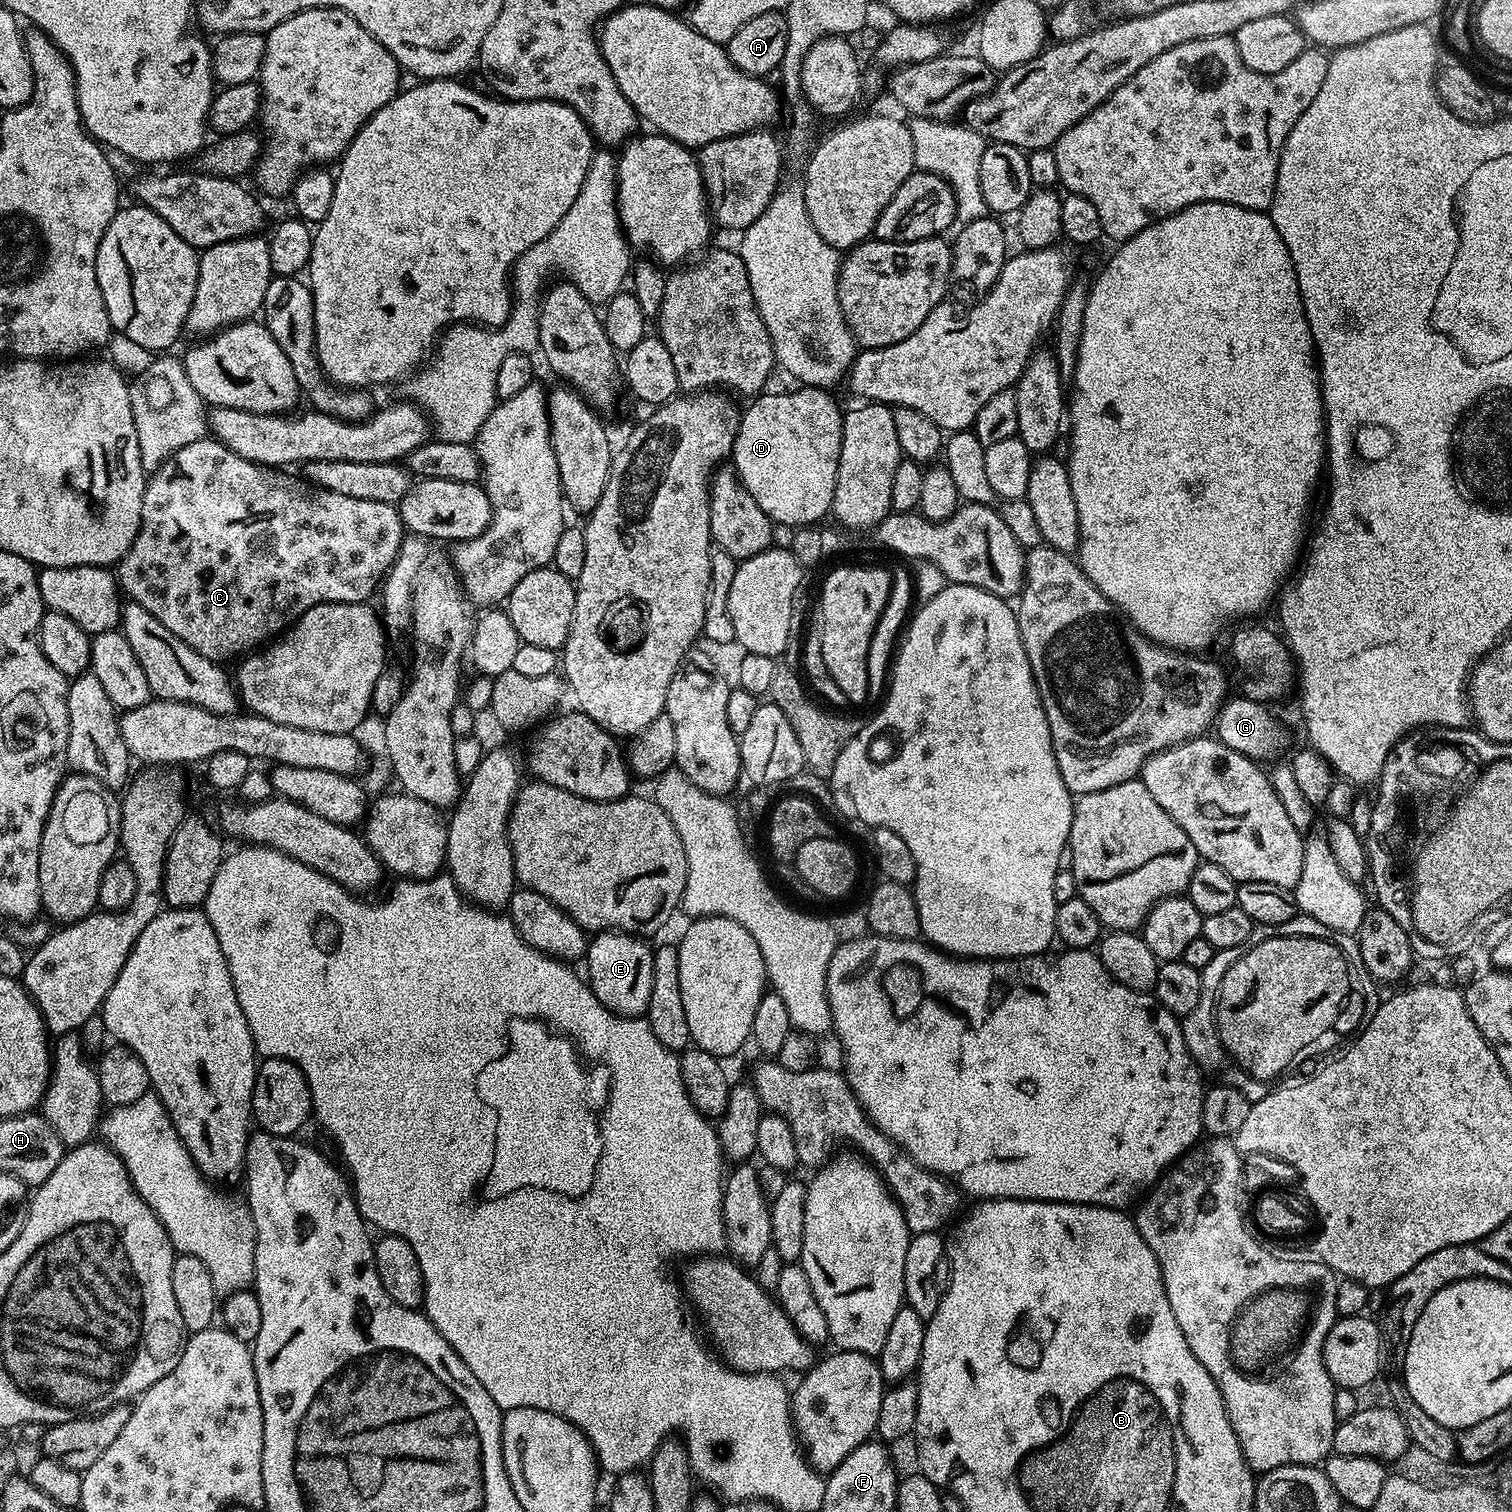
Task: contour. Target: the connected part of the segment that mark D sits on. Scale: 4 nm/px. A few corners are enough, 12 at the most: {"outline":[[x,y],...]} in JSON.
{"outline":[[831,391],[743,409],[730,457],[777,525],[830,512],[842,446]]}

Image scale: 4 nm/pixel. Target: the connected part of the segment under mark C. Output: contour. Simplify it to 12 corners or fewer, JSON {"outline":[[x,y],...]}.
{"outline":[[215,438],[147,477],[131,603],[206,658],[362,604],[397,505]]}

